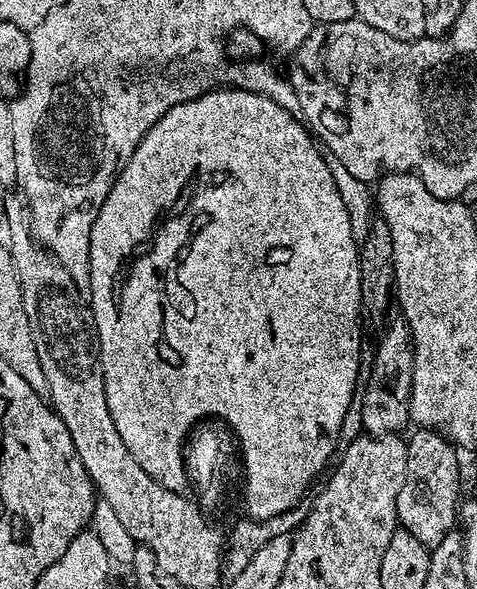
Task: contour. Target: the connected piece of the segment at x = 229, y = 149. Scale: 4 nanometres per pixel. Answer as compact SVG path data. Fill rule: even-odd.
M218 88L208 90L206 94L200 94L198 98L187 100L183 104L175 104L154 124L143 136L143 140L133 149L133 155L125 161L121 172L113 182L111 192L107 192L107 198L103 200L103 208L99 208L99 216L95 216L95 224L91 224L91 244L89 245L89 288L87 291L87 305L93 316L93 329L97 331L97 352L101 356L101 371L103 372L103 384L107 392L107 408L111 408L111 420L115 420L115 428L123 444L127 444L127 452L135 456L135 464L155 480L155 484L163 484L176 494L186 489L187 479L185 475L184 456L182 447L185 445L187 433L197 422L207 417L220 418L233 431L239 439L239 454L245 457L245 506L250 518L270 518L279 516L298 505L301 498L309 490L309 485L317 478L317 473L330 465L329 457L338 449L337 437L341 434L341 425L349 414L349 405L354 405L355 395L359 390L359 378L357 373L361 370L361 318L363 319L363 307L361 304L361 281L359 280L359 256L357 251L359 243L353 239L353 225L349 220L349 213L343 204L343 196L333 179L333 173L329 167L330 159L323 153L322 147L315 141L314 135L296 117L285 111L286 107L274 98L268 98L262 94L256 94L253 90L238 90L236 88ZM153 218L158 226L153 230Z

